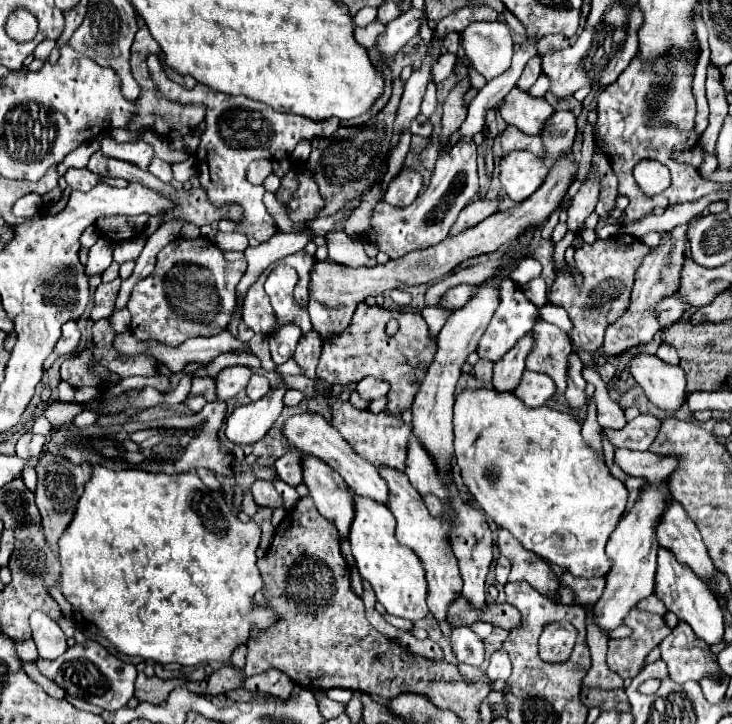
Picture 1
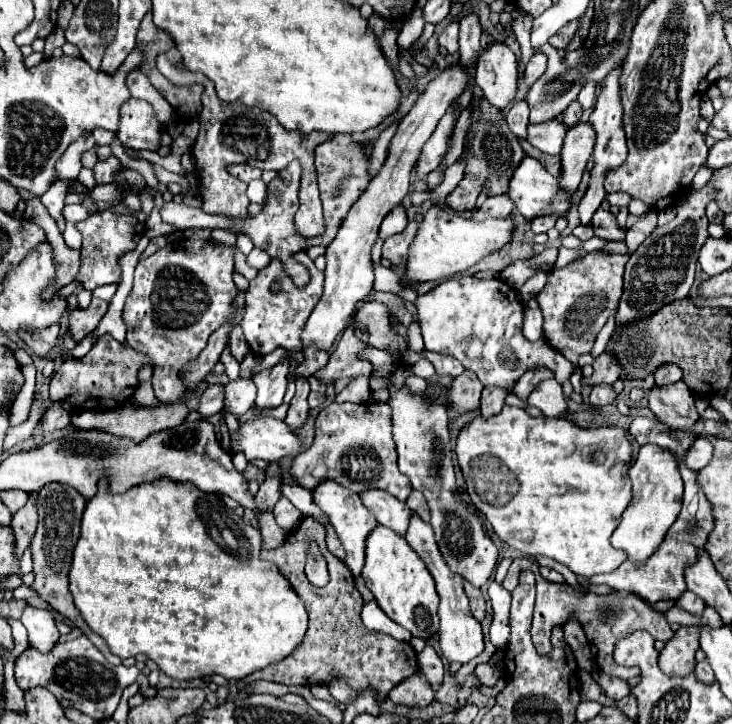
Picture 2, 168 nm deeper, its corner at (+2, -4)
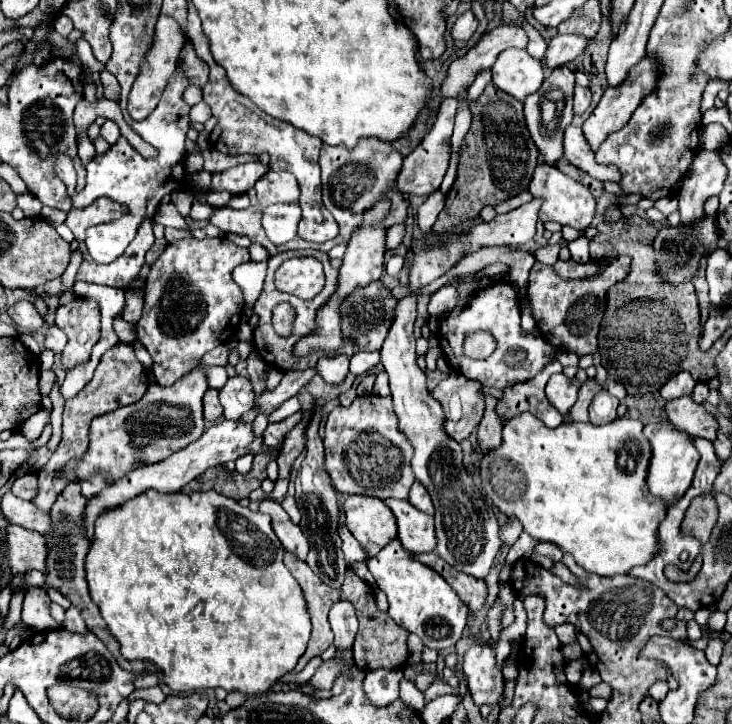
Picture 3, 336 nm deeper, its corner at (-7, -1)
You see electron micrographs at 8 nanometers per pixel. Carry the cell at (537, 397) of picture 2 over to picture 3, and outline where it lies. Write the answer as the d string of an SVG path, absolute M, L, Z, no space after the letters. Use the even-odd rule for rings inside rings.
M554 374L548 384L546 384L546 396L552 402L552 406L566 416L568 410L574 406L576 398L578 398L578 390L580 390L582 382L578 378L566 378L564 374Z

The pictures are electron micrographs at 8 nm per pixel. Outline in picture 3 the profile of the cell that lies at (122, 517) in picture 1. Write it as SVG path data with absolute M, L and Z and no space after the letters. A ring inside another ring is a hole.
M148 490L132 498L130 502L122 504L120 508L104 512L96 520L94 542L86 556L86 578L90 582L90 596L100 608L100 616L108 624L112 636L120 642L122 646L120 652L126 660L144 658L154 662L162 672L166 686L175 695L188 695L204 691L206 688L224 688L226 692L238 690L248 696L248 694L268 692L270 686L274 686L284 674L292 672L298 658L304 654L310 638L310 616L306 612L306 600L302 598L302 588L294 580L294 576L290 576L282 558L284 558L284 548L270 526L270 516L262 512L252 512L250 508L244 508L236 500L226 498L214 490L192 492L192 494L182 494L182 492L160 494L156 490Z

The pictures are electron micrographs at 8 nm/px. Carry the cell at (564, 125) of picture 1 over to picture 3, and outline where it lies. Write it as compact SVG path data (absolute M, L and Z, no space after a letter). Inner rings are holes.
M576 84L576 88L574 88L574 114L584 114L590 106L590 98L592 98L592 92L588 88L582 88Z

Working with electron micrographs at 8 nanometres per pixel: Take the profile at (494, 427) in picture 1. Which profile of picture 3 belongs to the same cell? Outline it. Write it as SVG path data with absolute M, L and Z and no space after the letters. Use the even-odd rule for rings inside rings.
M524 412L512 418L504 426L502 446L488 452L480 462L482 486L488 498L506 516L516 516L524 532L540 542L554 542L562 552L574 556L574 560L588 572L598 576L628 574L630 568L650 562L662 552L658 540L658 524L666 518L666 502L650 494L646 486L650 442L642 434L644 424L634 418L616 418L604 426L592 424L560 424L558 428L546 428L536 416Z

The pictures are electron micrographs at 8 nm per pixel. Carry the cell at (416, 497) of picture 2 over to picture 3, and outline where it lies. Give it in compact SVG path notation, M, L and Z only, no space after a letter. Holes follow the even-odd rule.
M416 480L416 482L412 484L412 488L410 488L408 502L410 502L412 506L416 506L418 510L422 510L424 514L434 514L434 508L432 508L430 496L428 496L426 488L422 488L422 484L418 484L418 480Z

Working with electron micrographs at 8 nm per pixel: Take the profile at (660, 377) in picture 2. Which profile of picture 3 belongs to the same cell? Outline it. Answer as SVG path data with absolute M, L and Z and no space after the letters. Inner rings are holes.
M680 372L676 374L660 392L660 396L670 402L670 400L676 400L678 396L690 396L692 394L692 388L696 386L694 378L688 374L688 372Z

